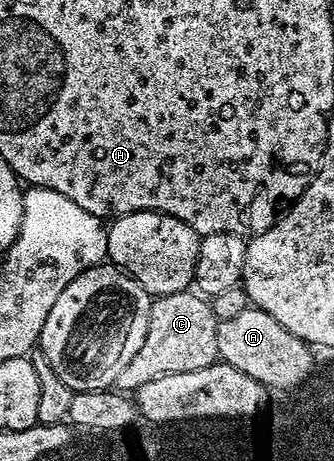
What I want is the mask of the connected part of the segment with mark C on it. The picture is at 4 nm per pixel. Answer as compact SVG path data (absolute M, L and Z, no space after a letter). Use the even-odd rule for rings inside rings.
M190 289L176 294L158 295L151 303L145 344L141 344L137 356L133 356L129 364L125 364L121 376L117 376L115 386L123 392L135 392L146 381L156 380L157 377L208 368L219 358L217 330L218 321L206 297Z

